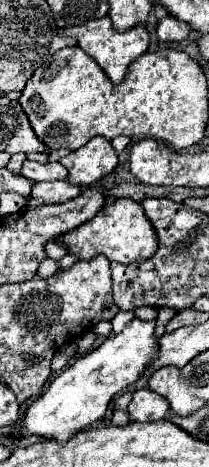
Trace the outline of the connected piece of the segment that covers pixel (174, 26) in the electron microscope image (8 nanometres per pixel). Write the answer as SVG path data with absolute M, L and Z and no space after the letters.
M166 16L158 22L158 38L162 42L182 42L190 34L190 26L186 22L176 20L174 16Z

